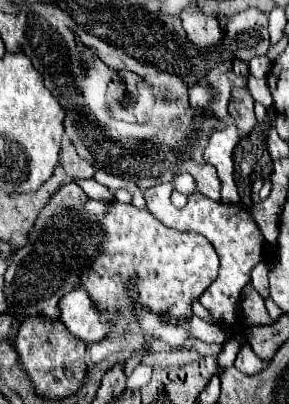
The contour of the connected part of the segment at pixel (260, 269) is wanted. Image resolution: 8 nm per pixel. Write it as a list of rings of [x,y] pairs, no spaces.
[[[262,261],[260,265],[256,265],[256,269],[252,271],[252,287],[264,297],[268,299],[268,265]]]

